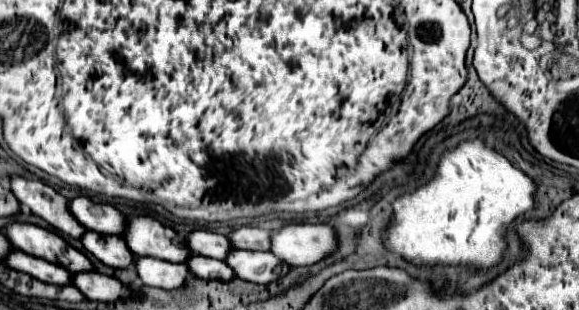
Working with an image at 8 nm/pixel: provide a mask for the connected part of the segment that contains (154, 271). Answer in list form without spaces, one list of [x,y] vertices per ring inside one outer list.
[[[138,257],[136,269],[144,285],[148,287],[160,287],[160,289],[178,289],[186,285],[186,279],[192,277],[190,267],[154,259],[154,257]]]

